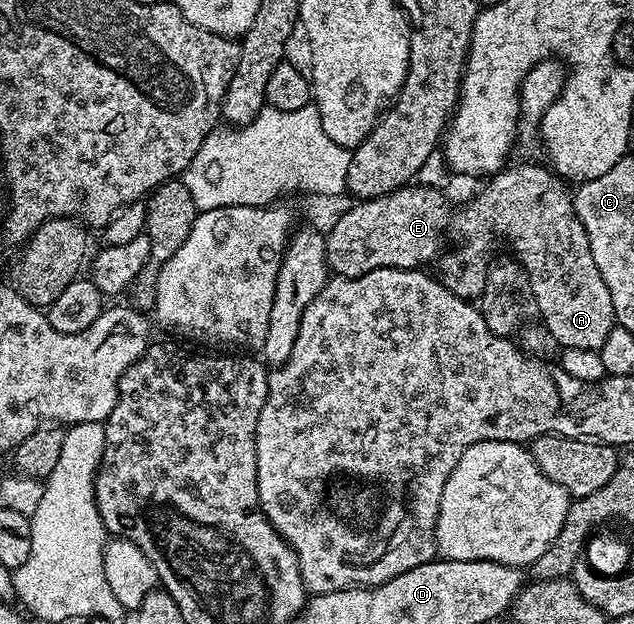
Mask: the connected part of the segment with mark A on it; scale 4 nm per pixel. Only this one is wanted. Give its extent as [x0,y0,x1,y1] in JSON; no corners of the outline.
[437,163,617,352]

